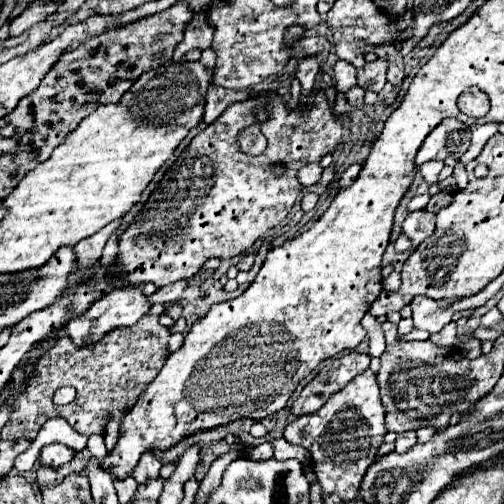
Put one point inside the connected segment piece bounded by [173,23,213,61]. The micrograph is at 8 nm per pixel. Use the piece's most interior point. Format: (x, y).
(200, 37)

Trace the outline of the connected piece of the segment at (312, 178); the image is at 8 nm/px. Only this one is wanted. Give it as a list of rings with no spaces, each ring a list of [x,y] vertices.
[[[305,165],[303,169],[297,171],[297,179],[299,179],[299,183],[301,183],[303,187],[317,183],[319,177],[321,177],[321,167],[319,167],[319,165]]]

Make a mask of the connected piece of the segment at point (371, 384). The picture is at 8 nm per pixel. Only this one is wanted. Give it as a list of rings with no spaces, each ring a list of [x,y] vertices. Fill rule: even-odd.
[[[363,371],[351,379],[341,391],[311,415],[295,417],[285,427],[285,439],[309,449],[313,471],[323,491],[323,499],[337,495],[341,501],[353,501],[367,467],[373,463],[379,445],[387,433],[383,423],[385,411],[379,399],[379,385],[371,371]]]

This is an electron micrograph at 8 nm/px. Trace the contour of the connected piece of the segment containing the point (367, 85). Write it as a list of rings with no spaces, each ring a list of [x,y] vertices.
[[[377,59],[373,63],[367,63],[363,69],[357,71],[357,85],[363,89],[371,89],[379,93],[385,85],[385,73],[387,73],[387,59]]]

